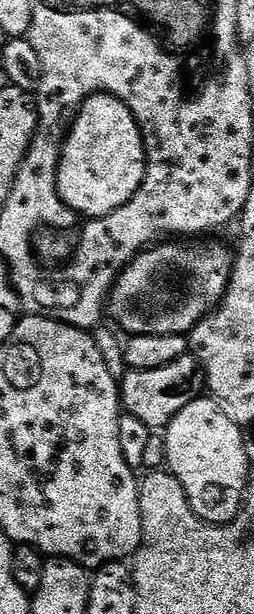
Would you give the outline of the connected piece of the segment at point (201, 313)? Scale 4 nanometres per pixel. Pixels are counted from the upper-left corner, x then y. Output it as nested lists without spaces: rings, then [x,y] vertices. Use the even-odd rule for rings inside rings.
[[[162,242],[146,248],[121,273],[108,301],[107,312],[125,334],[185,336],[208,316],[229,289],[235,259],[225,244]]]

